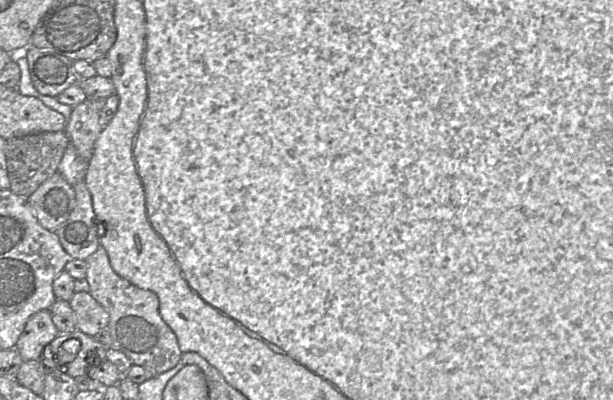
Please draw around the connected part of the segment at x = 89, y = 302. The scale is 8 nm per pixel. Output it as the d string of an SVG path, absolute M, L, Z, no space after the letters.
M75 292L69 304L76 318L78 331L93 337L108 325L108 312L89 292Z

